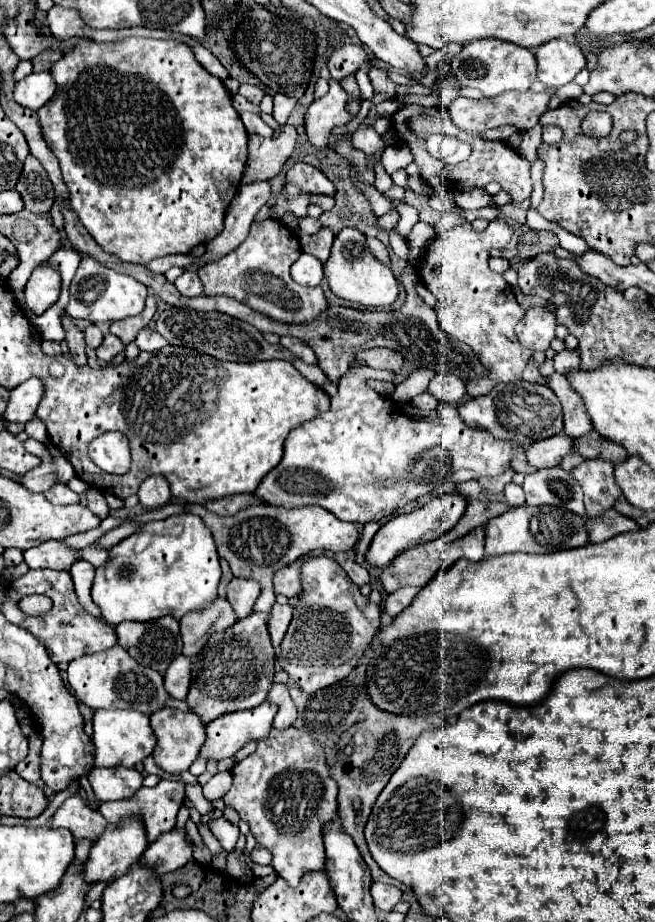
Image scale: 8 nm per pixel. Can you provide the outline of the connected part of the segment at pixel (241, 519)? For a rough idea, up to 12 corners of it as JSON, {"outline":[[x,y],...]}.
{"outline":[[247,507],[211,529],[235,577],[261,585],[271,611],[273,575],[311,551],[349,551],[353,523],[323,507]]}

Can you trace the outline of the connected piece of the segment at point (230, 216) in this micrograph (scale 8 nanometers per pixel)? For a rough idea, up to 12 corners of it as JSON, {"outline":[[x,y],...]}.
{"outline":[[269,181],[243,185],[227,209],[225,229],[199,257],[215,261],[239,247],[271,197]]}

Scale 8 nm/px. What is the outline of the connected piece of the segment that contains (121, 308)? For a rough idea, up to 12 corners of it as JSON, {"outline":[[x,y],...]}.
{"outline":[[83,257],[65,309],[73,319],[141,313],[147,287]]}

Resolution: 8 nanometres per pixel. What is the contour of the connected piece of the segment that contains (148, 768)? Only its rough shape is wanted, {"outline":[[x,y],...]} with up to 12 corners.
{"outline":[[151,755],[145,759],[144,770],[161,779],[183,781],[180,776],[169,775],[159,769]]}

